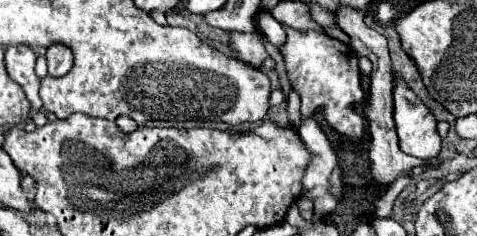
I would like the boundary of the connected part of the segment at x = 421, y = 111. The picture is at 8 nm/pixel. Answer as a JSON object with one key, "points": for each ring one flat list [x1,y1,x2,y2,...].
{"points":[[395,73,393,81,393,119,399,135,399,147,403,153,427,161,441,149,437,119,433,117,431,109,411,91,401,75]]}

